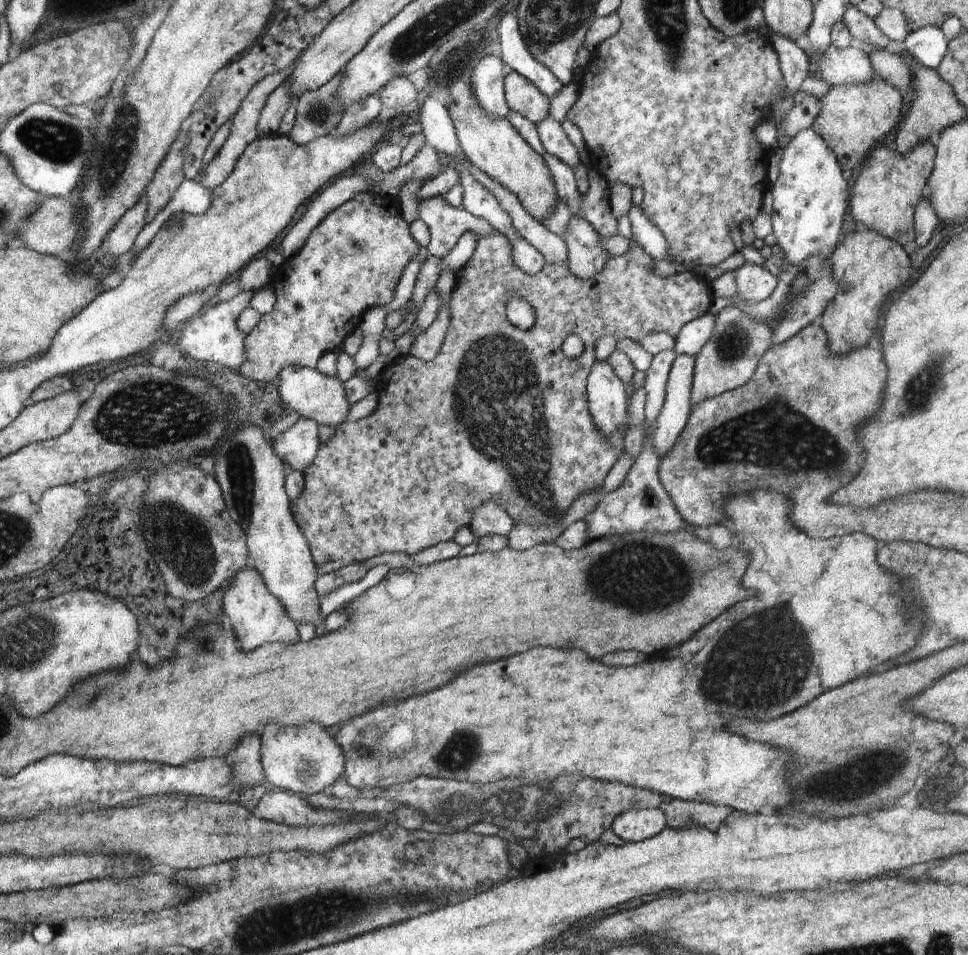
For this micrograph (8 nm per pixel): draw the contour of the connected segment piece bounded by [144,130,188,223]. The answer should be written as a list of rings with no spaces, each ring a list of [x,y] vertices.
[[[182,130],[169,146],[164,160],[160,162],[160,166],[154,174],[154,178],[146,186],[144,192],[146,202],[148,202],[146,223],[149,223],[156,216],[156,212],[162,210],[170,202],[170,196],[185,179],[184,172],[182,172],[182,164],[184,164],[182,150],[186,148],[186,144],[188,144],[188,134]]]

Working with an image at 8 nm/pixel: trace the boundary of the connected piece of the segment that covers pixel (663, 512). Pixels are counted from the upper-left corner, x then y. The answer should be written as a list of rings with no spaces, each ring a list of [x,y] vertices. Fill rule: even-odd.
[[[644,434],[642,452],[638,460],[634,461],[628,471],[624,482],[614,491],[608,492],[598,506],[585,516],[588,524],[588,536],[592,539],[606,538],[606,536],[622,536],[637,532],[651,532],[654,534],[672,534],[687,527],[683,518],[674,506],[670,495],[666,492],[658,480],[659,457],[648,440],[648,434]]]

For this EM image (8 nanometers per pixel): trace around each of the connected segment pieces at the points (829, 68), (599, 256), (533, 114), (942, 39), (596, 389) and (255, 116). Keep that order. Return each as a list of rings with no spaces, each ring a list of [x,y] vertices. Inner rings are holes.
[[[832,44],[826,50],[826,54],[812,52],[809,64],[818,68],[822,79],[830,86],[841,84],[866,84],[872,80],[875,73],[872,64],[868,60],[868,54],[855,47],[838,50]]]
[[[571,216],[564,230],[564,240],[572,276],[586,280],[604,270],[604,264],[611,256],[602,247],[597,232],[586,219]]]
[[[513,71],[504,82],[505,101],[512,112],[522,114],[536,126],[550,114],[550,101],[530,80]]]
[[[926,26],[911,32],[903,40],[906,52],[925,67],[936,69],[947,52],[949,39],[938,26]]]
[[[594,359],[587,380],[587,399],[592,422],[604,438],[627,423],[625,387],[607,362]]]
[[[294,60],[286,70],[268,74],[268,76],[264,76],[260,82],[256,82],[256,84],[250,88],[250,92],[248,92],[246,98],[242,100],[238,112],[231,118],[232,126],[230,127],[230,134],[227,140],[213,160],[208,163],[205,171],[200,174],[202,176],[200,184],[202,184],[204,188],[213,189],[216,188],[216,186],[220,186],[220,184],[225,181],[225,178],[228,178],[228,175],[234,170],[234,166],[236,166],[236,162],[238,162],[240,155],[246,150],[246,146],[259,137],[258,120],[260,120],[260,112],[262,112],[262,108],[266,106],[268,96],[270,96],[270,94],[272,94],[272,92],[274,92],[290,74],[292,74],[294,64],[296,64],[296,60]]]

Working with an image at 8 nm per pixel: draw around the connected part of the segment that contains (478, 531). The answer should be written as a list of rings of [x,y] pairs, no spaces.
[[[488,500],[484,504],[480,504],[474,514],[472,514],[472,522],[470,522],[470,528],[475,537],[483,536],[507,536],[512,530],[514,521],[506,510],[496,504],[494,500]]]

